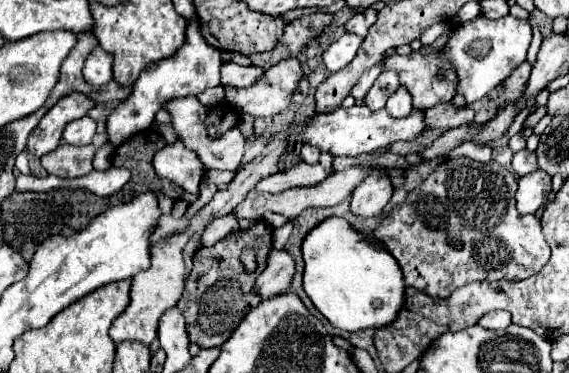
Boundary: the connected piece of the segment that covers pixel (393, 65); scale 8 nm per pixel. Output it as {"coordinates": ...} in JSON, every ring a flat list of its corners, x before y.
{"coordinates":[[415,51,415,53,409,53,409,55,391,55,385,65,383,65,383,71,397,71,399,73,399,79,401,79,401,85,407,87,413,95,413,107,417,109,427,109,431,105,439,105,439,103,449,103,457,89,455,89,455,69,453,65,441,57,441,51]]}

